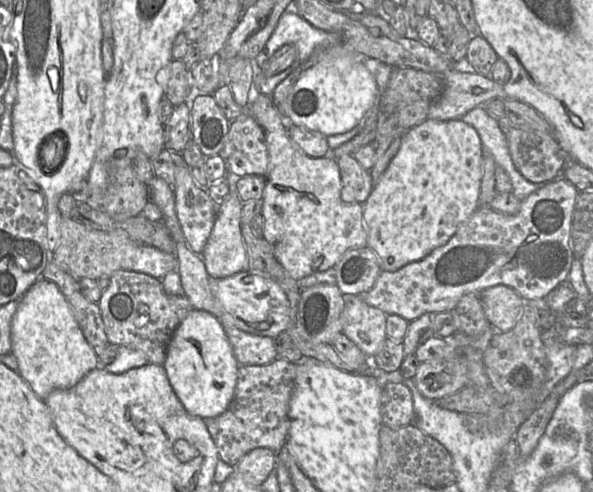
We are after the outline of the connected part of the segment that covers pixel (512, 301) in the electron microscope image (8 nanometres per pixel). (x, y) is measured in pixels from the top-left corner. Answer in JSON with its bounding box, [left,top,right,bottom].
[480,285,526,332]

